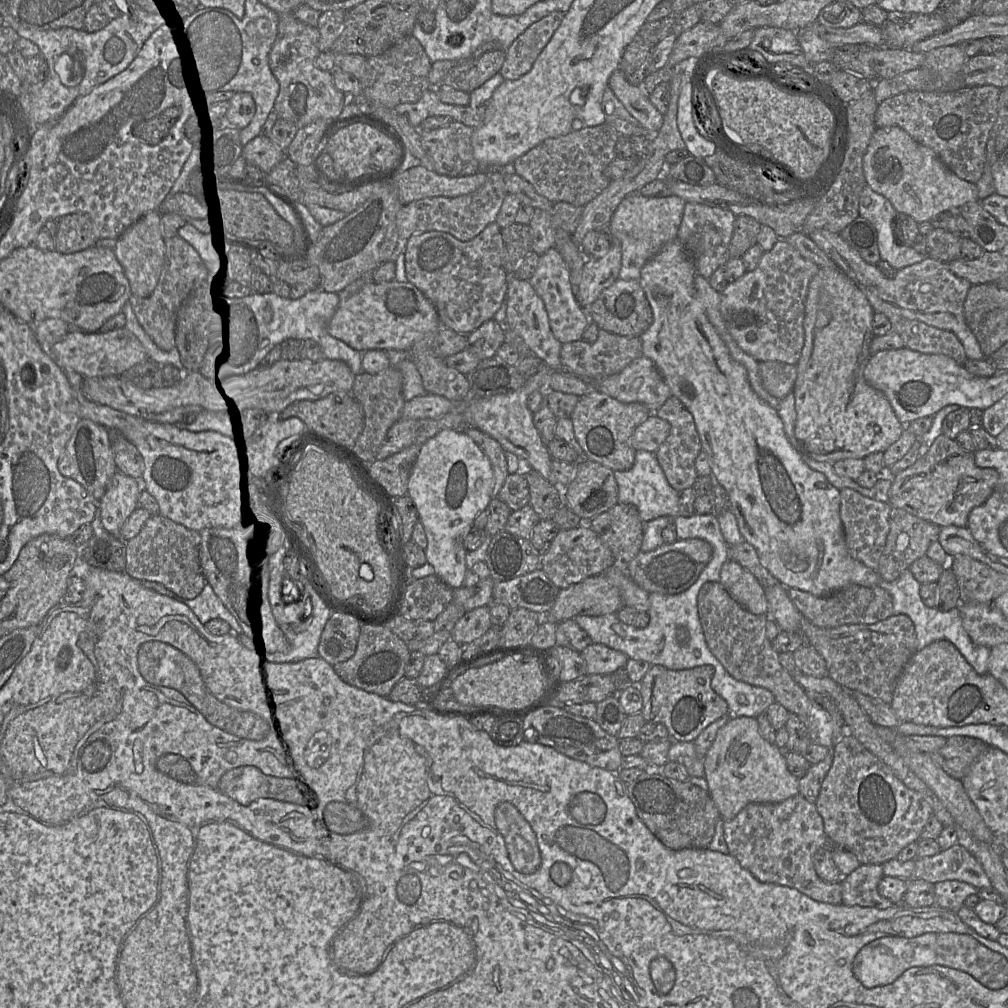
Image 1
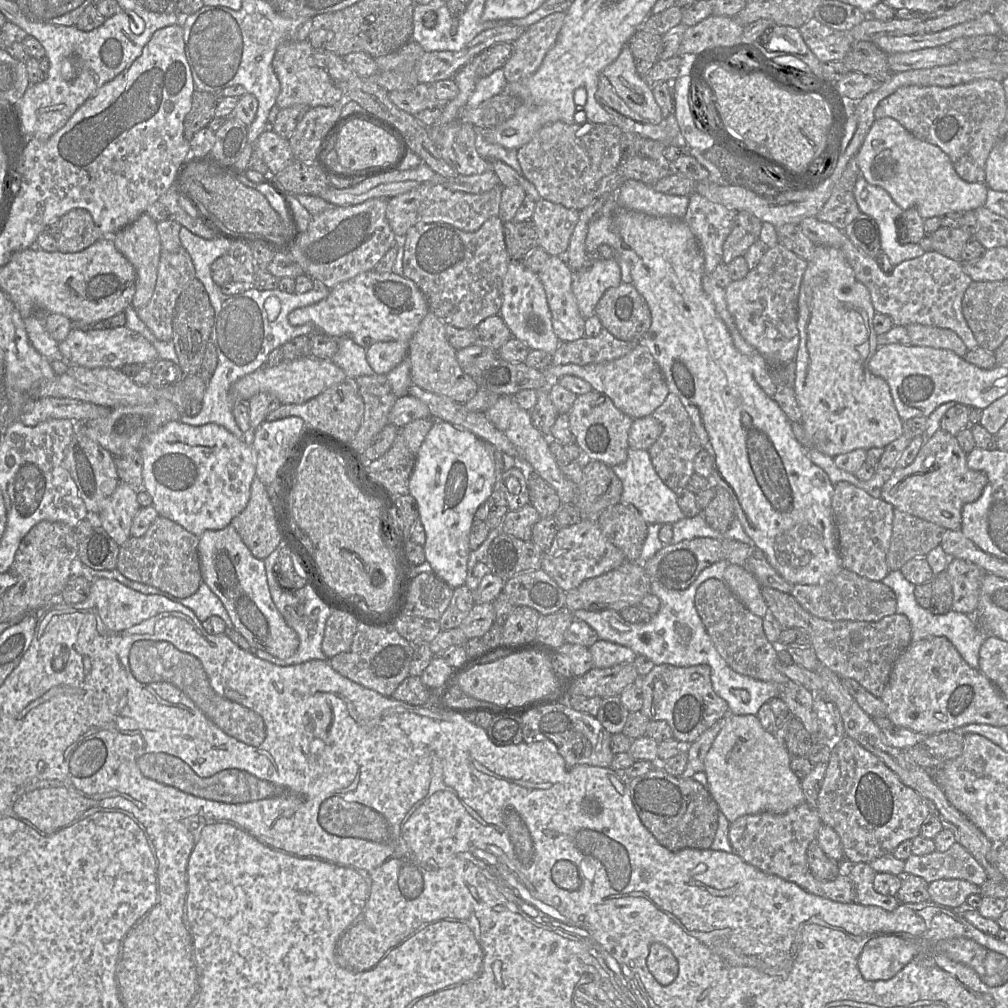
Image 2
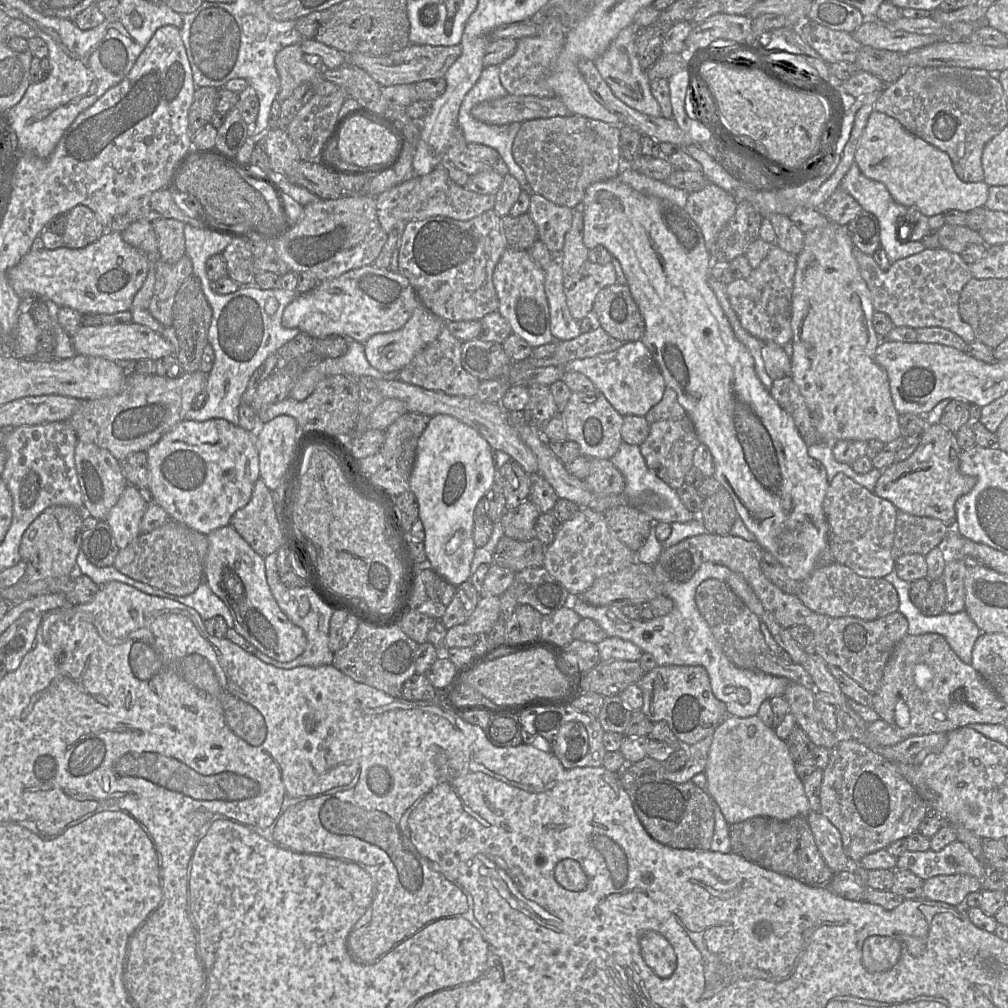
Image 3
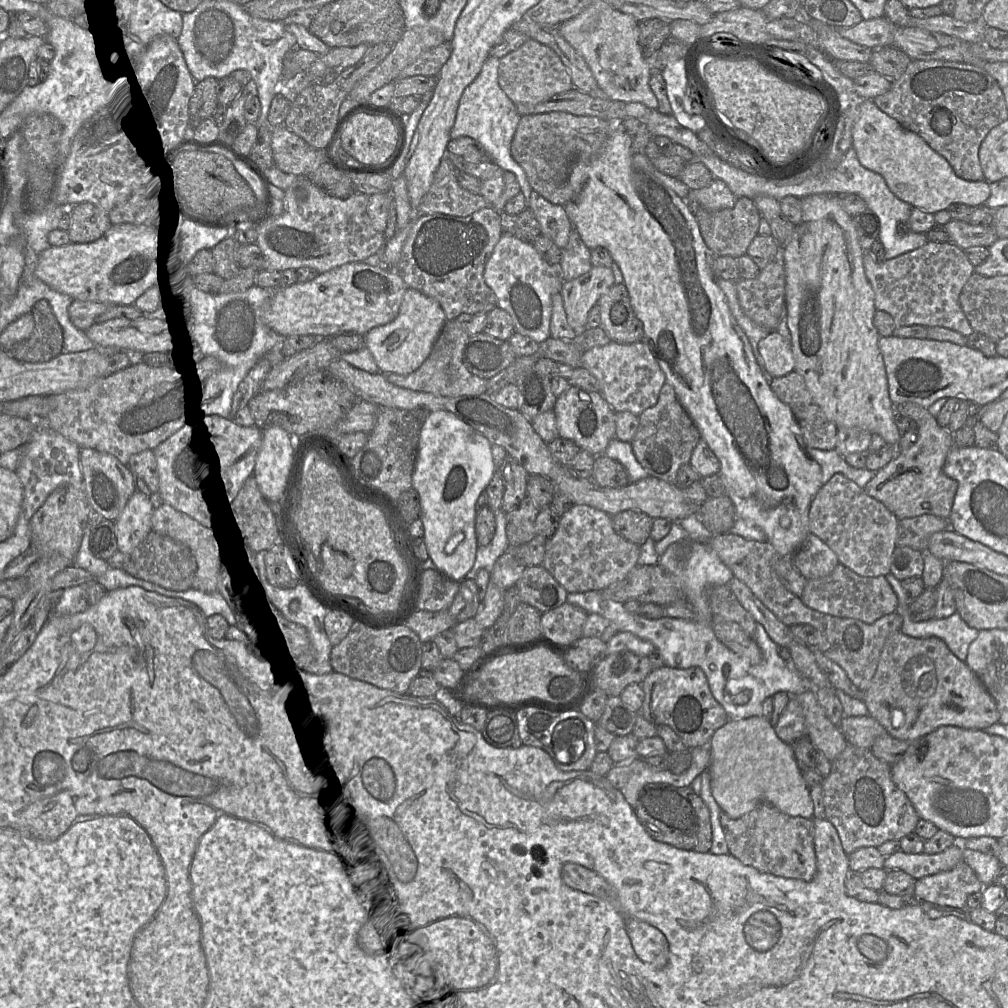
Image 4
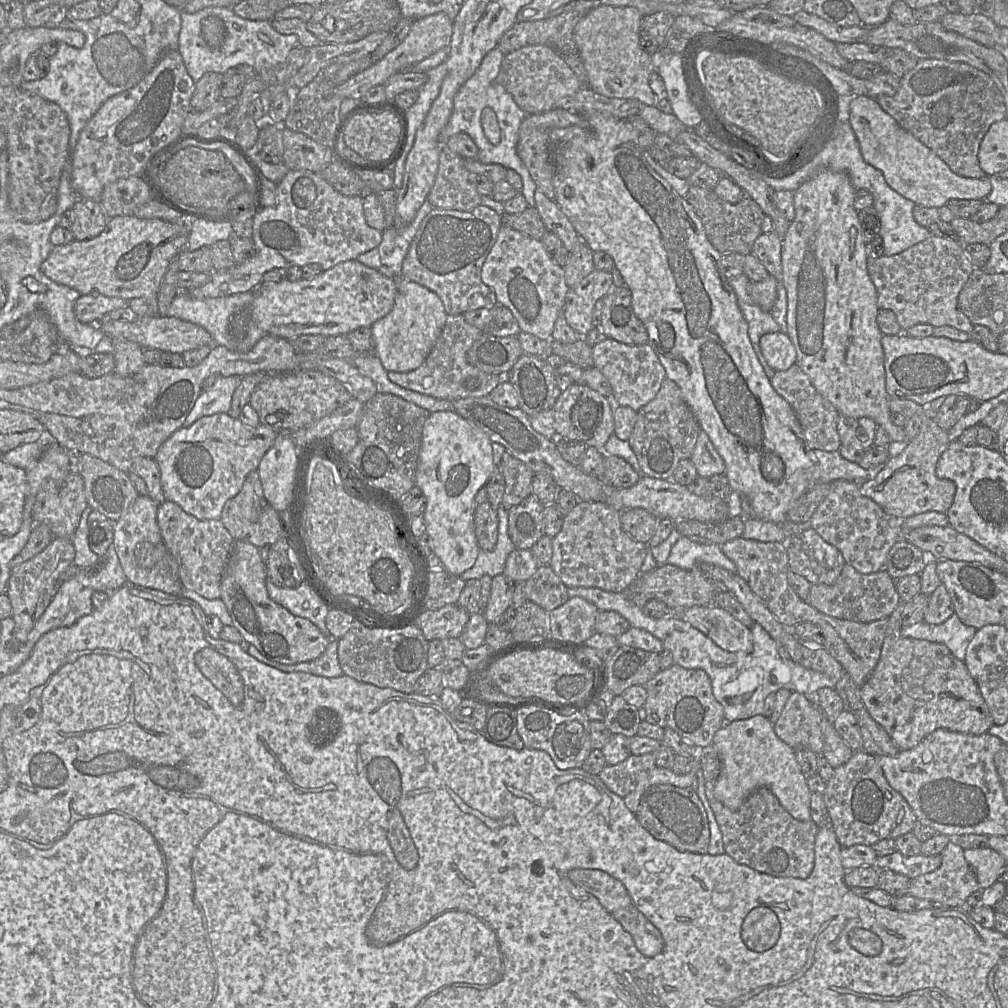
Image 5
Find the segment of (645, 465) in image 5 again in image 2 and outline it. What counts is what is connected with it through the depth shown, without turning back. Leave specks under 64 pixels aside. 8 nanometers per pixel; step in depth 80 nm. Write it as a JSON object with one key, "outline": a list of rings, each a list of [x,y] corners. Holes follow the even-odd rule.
{"outline":[[[670,392],[665,401],[651,414],[663,427],[656,442],[648,449],[651,462],[663,481],[674,492],[688,485],[694,472],[694,460],[702,449],[691,418],[677,395]]]}

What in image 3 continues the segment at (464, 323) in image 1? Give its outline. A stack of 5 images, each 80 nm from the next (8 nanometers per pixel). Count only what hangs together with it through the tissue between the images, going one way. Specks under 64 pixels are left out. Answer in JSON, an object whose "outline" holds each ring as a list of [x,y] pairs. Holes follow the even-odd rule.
{"outline":[[[494,209],[467,221],[445,216],[410,221],[405,225],[398,248],[398,272],[409,280],[419,301],[445,322],[480,320],[498,310],[499,299],[493,284],[493,273],[507,247],[501,233],[501,217]]]}

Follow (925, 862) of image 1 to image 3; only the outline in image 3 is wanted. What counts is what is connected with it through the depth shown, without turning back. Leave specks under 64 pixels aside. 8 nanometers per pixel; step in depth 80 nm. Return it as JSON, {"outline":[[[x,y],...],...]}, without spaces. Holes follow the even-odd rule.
{"outline":[[[957,839],[940,851],[908,851],[897,858],[896,869],[909,870],[924,881],[938,875],[968,874],[983,880],[989,868]]]}

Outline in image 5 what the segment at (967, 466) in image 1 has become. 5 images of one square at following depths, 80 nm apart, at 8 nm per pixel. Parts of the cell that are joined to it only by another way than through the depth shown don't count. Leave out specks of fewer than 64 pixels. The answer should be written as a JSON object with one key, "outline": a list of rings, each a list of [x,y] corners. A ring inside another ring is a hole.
{"outline":[[[891,398],[889,406],[891,411],[907,418],[919,418],[919,432],[915,438],[895,448],[896,451],[875,477],[858,484],[861,494],[876,502],[885,513],[897,520],[904,520],[927,511],[946,513],[953,503],[956,485],[951,480],[938,478],[936,466],[939,457],[953,439],[937,425],[933,415],[922,405],[910,400]]]}

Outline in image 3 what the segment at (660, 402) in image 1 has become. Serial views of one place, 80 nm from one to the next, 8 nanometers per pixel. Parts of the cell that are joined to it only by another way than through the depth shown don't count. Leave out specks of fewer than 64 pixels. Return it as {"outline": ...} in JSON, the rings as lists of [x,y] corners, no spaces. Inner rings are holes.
{"outline":[[[641,341],[626,342],[620,348],[563,365],[565,372],[580,372],[587,376],[622,416],[644,416],[659,403],[666,385],[661,370],[650,350]]]}

